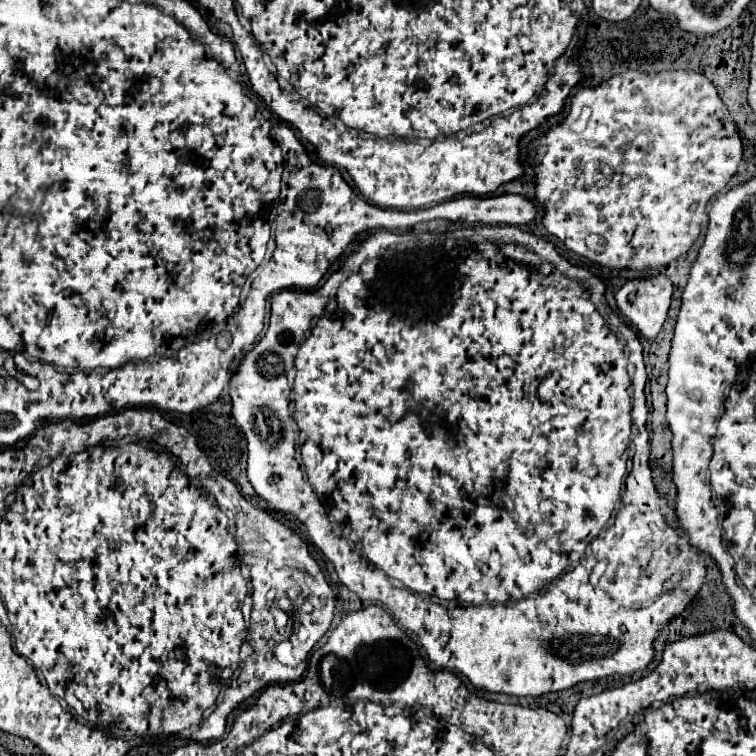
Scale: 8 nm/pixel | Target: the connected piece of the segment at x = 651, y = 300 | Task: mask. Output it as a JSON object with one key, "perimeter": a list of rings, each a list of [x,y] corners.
{"perimeter":[[[665,275],[657,277],[631,277],[617,291],[617,307],[621,315],[635,323],[643,337],[655,337],[667,319],[671,303],[671,279]]]}

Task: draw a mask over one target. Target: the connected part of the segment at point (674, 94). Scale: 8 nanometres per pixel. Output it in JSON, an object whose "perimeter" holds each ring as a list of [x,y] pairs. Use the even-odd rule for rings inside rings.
{"perimeter":[[[625,71],[595,89],[581,89],[571,99],[567,119],[551,127],[535,143],[543,147],[539,165],[535,165],[535,195],[545,205],[543,225],[571,251],[611,269],[645,269],[649,273],[649,269],[667,265],[687,253],[701,231],[705,203],[711,199],[705,215],[709,222],[709,211],[717,195],[749,181],[735,177],[743,155],[739,129],[713,83],[695,71],[661,71],[653,75]],[[583,112],[591,112],[587,124],[579,119]],[[591,233],[601,235],[607,249],[591,251],[585,247],[585,239]]]}

